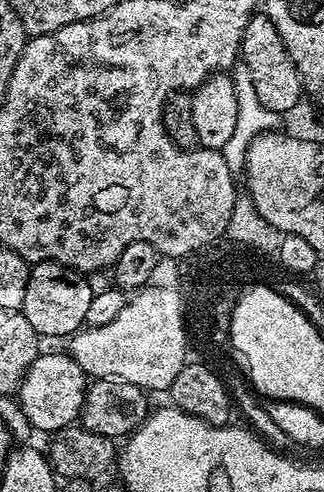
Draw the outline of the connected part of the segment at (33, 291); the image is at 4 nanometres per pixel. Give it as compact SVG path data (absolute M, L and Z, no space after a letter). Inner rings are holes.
M42 261L31 266L29 283L25 283L25 303L21 312L25 319L29 319L33 331L39 334L40 338L67 339L72 333L78 333L87 325L85 314L89 311L89 303L94 298L95 294L90 290L84 274L56 261Z

